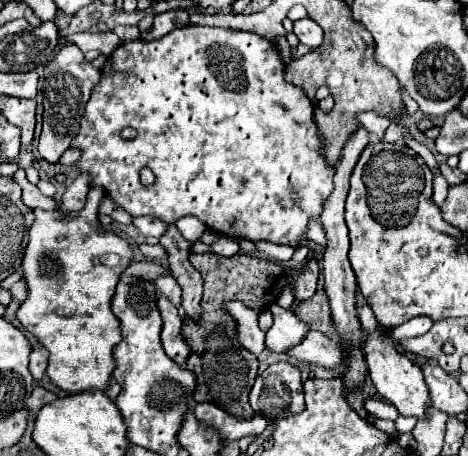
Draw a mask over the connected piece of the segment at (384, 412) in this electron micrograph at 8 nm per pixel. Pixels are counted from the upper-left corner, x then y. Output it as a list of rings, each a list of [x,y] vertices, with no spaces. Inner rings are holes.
[[[370,399],[370,407],[366,407],[370,415],[378,417],[378,419],[390,419],[390,421],[396,421],[400,417],[400,411],[392,405],[392,403],[386,403],[386,401],[378,401],[378,399]]]

